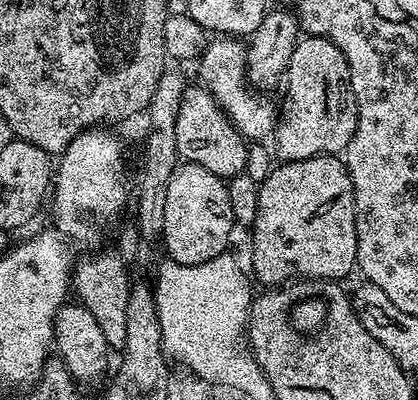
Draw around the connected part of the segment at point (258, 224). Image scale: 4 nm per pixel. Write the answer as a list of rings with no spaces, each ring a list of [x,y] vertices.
[[[338,155],[276,163],[259,185],[257,218],[249,232],[251,264],[263,286],[278,286],[296,278],[339,282],[342,276],[354,273],[355,195],[346,163]]]

